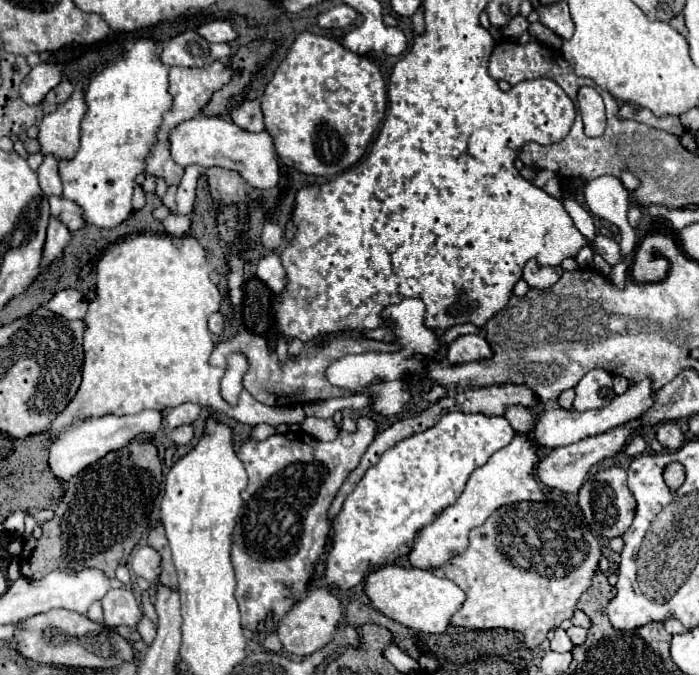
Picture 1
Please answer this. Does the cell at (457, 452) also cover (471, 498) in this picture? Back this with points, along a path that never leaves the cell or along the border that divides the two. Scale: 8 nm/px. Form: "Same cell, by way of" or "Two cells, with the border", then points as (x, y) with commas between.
Two cells, with the border (437, 517), (446, 507), (456, 503), (458, 497), (464, 492), (469, 476), (477, 468), (485, 465), (488, 459), (498, 451)

